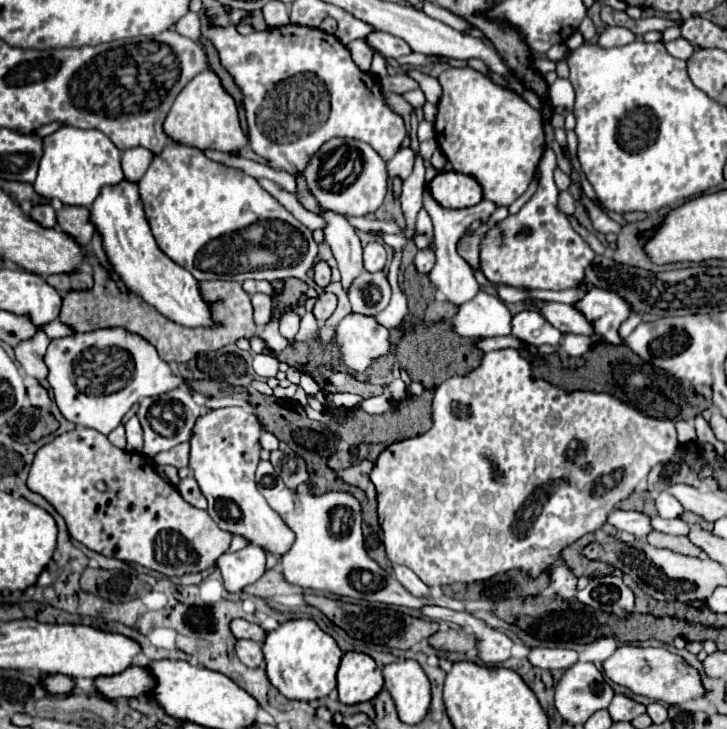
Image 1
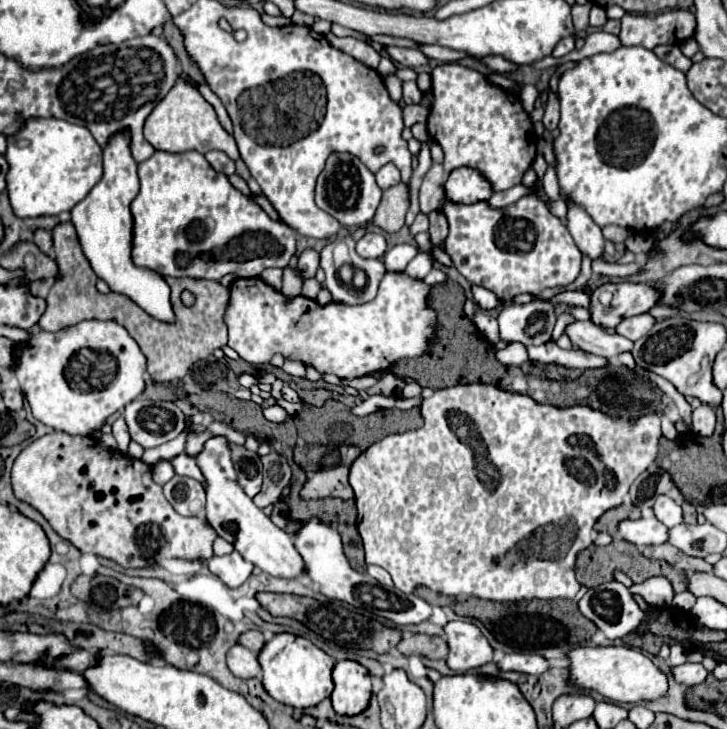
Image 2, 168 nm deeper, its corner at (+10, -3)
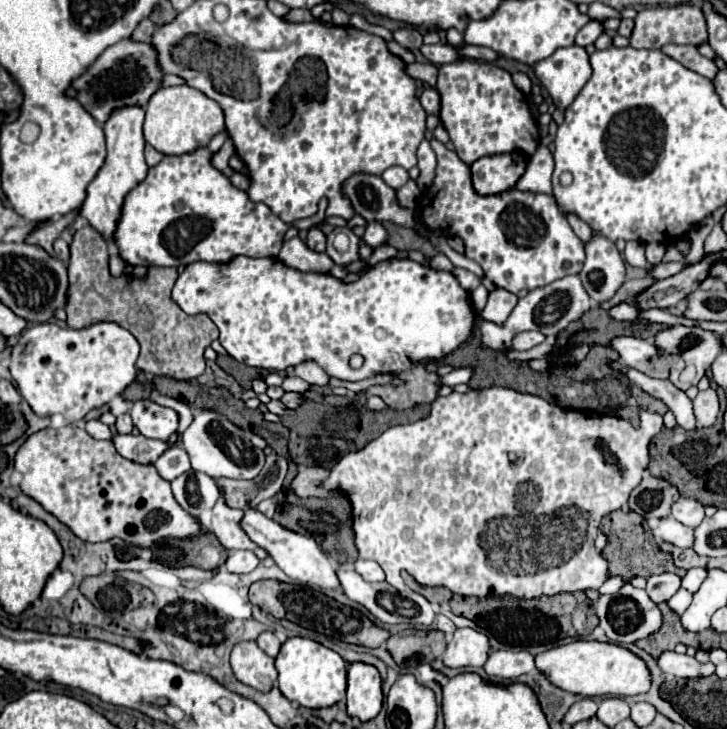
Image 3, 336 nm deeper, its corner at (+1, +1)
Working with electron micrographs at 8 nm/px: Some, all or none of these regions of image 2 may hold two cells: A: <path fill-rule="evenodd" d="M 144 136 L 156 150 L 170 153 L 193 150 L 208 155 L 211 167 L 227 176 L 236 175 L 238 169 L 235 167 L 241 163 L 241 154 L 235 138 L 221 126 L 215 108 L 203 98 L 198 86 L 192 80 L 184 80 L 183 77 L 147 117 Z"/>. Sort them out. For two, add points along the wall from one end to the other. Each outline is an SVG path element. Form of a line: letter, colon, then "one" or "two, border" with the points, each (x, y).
A: two, border (208, 155), (212, 150), (220, 150), (225, 152), (237, 164)

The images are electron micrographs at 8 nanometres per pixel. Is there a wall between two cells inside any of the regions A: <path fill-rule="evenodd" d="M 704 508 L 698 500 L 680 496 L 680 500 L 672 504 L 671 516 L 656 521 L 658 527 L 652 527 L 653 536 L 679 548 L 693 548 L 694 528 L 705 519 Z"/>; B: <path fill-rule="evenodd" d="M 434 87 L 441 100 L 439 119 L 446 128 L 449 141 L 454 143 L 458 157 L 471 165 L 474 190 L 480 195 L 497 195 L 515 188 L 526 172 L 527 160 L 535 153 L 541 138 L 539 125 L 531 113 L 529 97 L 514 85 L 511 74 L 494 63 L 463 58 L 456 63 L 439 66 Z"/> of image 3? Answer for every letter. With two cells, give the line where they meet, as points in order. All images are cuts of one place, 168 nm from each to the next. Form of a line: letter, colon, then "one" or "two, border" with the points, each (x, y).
A: two, border (671, 516), (682, 522), (693, 528)
B: two, border (527, 158), (518, 151), (499, 152), (477, 158), (470, 164)

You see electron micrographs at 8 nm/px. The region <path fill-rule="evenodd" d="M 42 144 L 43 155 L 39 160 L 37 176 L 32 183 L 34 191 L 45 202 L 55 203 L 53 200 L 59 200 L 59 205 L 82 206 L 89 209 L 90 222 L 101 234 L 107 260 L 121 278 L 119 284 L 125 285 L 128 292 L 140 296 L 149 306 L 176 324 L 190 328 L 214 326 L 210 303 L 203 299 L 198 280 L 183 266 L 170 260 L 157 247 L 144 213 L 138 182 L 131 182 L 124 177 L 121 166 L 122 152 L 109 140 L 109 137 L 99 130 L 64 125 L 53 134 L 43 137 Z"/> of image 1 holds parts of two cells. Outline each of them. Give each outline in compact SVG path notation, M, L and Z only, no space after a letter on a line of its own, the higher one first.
M64 125L53 134L42 138L43 155L32 186L45 202L59 205L82 206L90 209L101 188L119 184L123 180L121 155L117 146L103 132Z
M124 177L119 184L104 186L101 188L99 196L95 198L93 205L90 206L89 212L91 224L101 234L101 242L103 242L107 260L109 260L111 268L121 278L119 284L125 285L128 292L140 296L149 306L176 324L190 328L214 326L214 319L211 319L210 303L203 299L198 280L183 266L170 260L157 247L144 213L138 182L131 182Z

